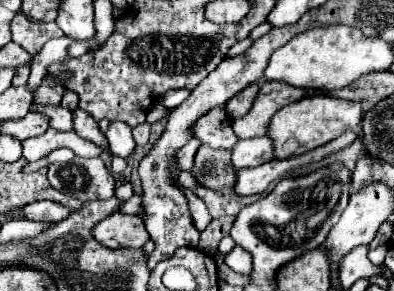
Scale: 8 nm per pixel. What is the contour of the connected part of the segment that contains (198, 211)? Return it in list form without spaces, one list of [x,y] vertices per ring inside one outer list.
[[[181,188],[183,192],[185,192],[185,196],[187,196],[187,200],[189,200],[189,210],[191,212],[191,218],[196,228],[202,232],[211,222],[212,217],[209,214],[207,207],[195,194],[191,194],[189,190],[185,190],[185,188]]]

